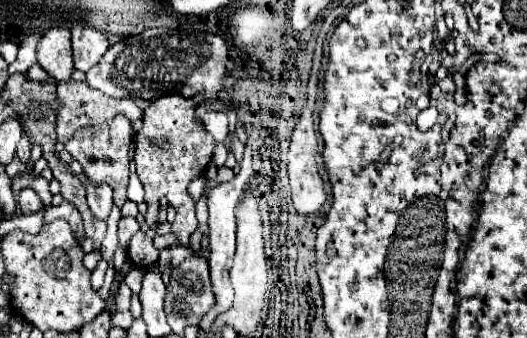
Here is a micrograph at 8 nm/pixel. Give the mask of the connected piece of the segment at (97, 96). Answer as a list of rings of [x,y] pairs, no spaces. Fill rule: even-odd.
[[[75,80],[59,82],[57,84],[57,94],[59,94],[59,100],[63,104],[61,112],[59,112],[59,118],[57,118],[57,140],[61,144],[65,144],[69,138],[73,138],[77,130],[91,128],[91,126],[101,126],[105,122],[115,120],[115,116],[119,116],[119,114],[125,116],[129,122],[135,122],[135,120],[143,118],[143,110],[135,104],[133,98],[127,98],[127,104],[121,104],[117,98],[105,96],[103,92],[89,88],[87,82],[75,82]]]

